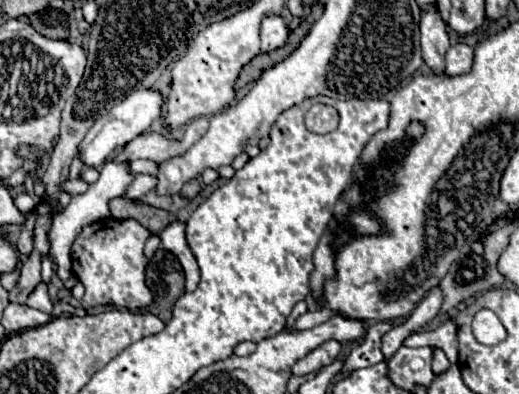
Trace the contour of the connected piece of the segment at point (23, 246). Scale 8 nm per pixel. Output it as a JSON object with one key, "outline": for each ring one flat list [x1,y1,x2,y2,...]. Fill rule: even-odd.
{"outline":[[31,210,29,212,29,218,27,218,27,224,23,226,21,230,21,236,19,236,19,242,17,242,17,248,21,254,29,254,33,250,33,238,31,238,31,228,35,224,35,212]]}

